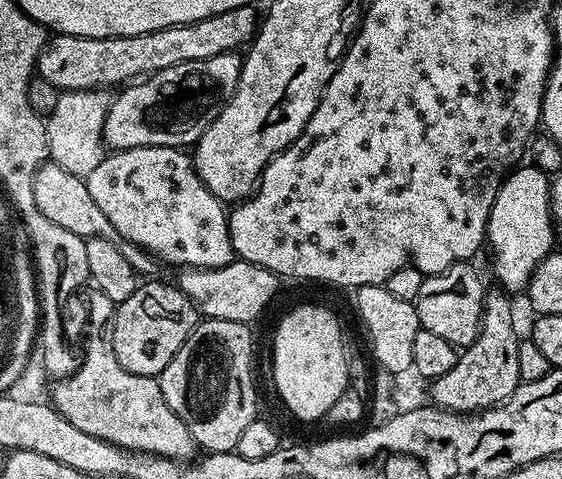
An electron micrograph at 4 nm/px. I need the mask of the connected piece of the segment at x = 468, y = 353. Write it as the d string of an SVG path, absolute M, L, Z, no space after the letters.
M488 290L483 296L483 324L479 327L479 335L460 354L457 365L430 384L430 402L436 408L456 413L478 413L506 403L520 385L517 349L521 339L515 336L511 303L507 300L510 298L502 290L494 290Z

